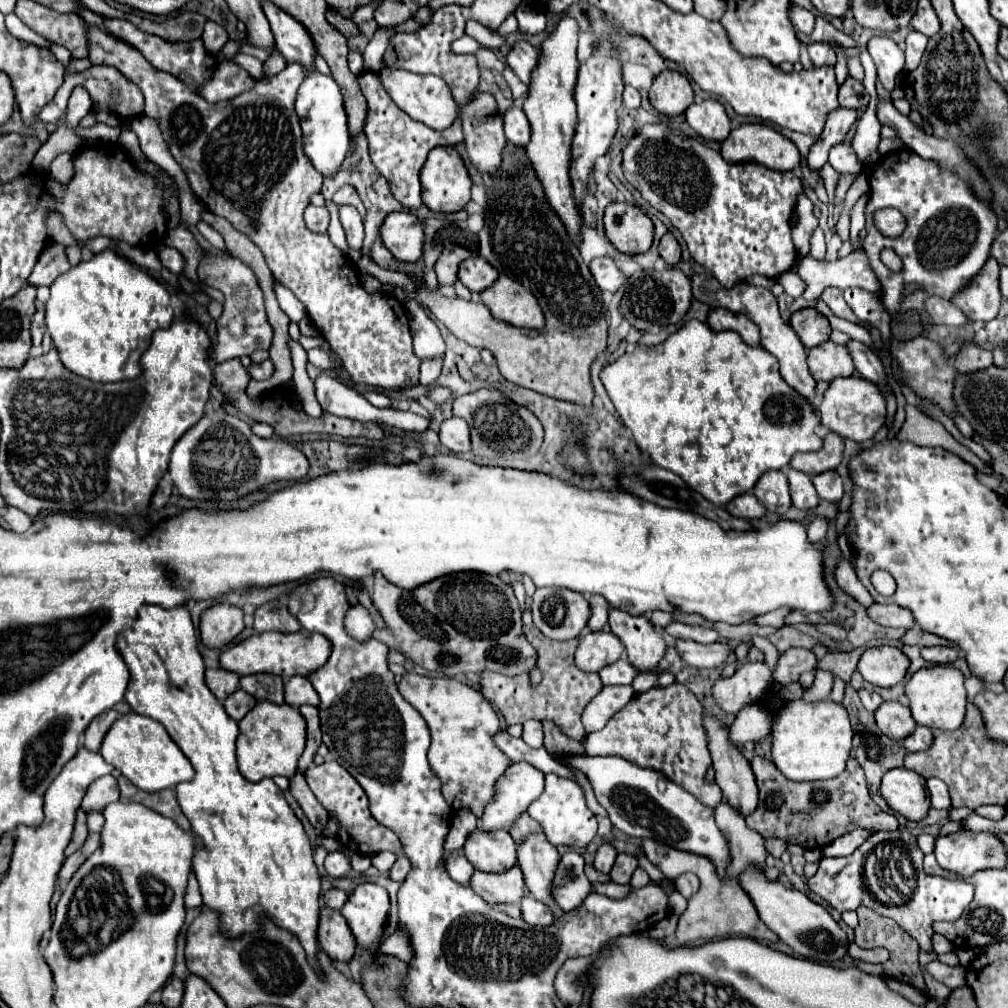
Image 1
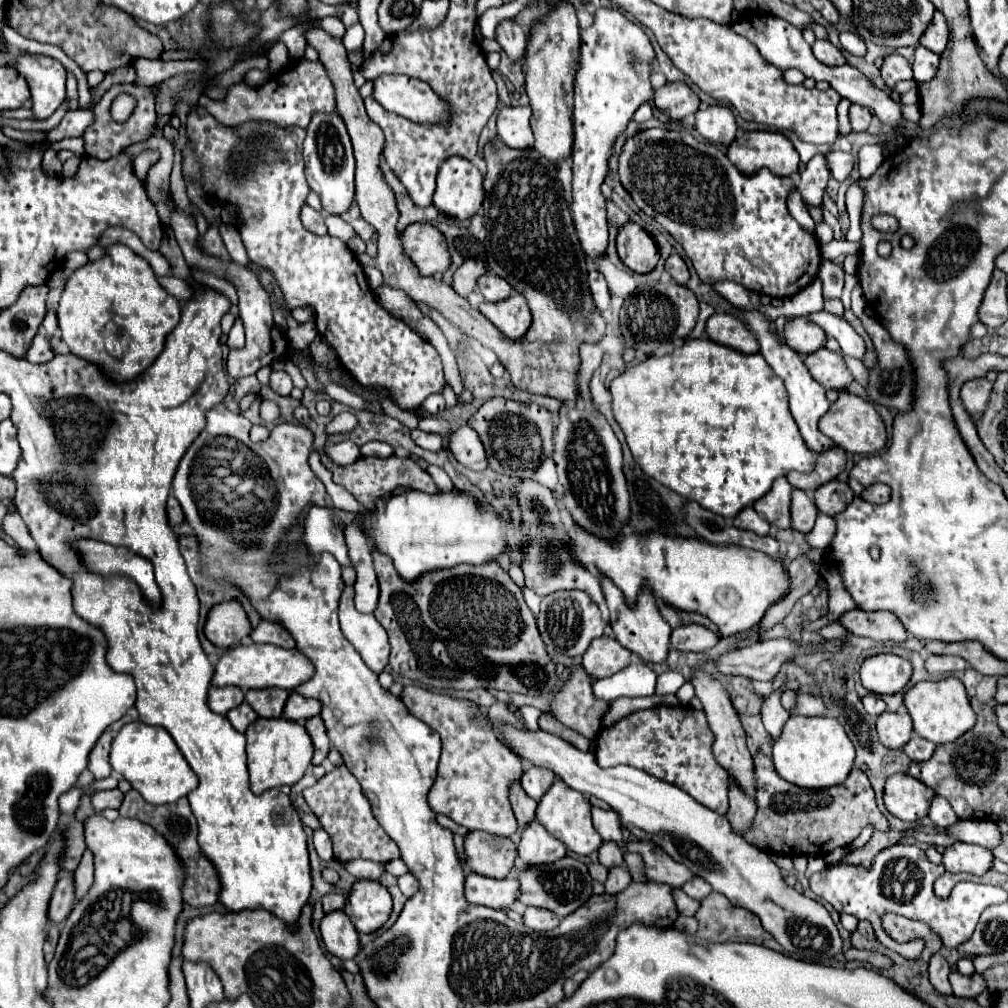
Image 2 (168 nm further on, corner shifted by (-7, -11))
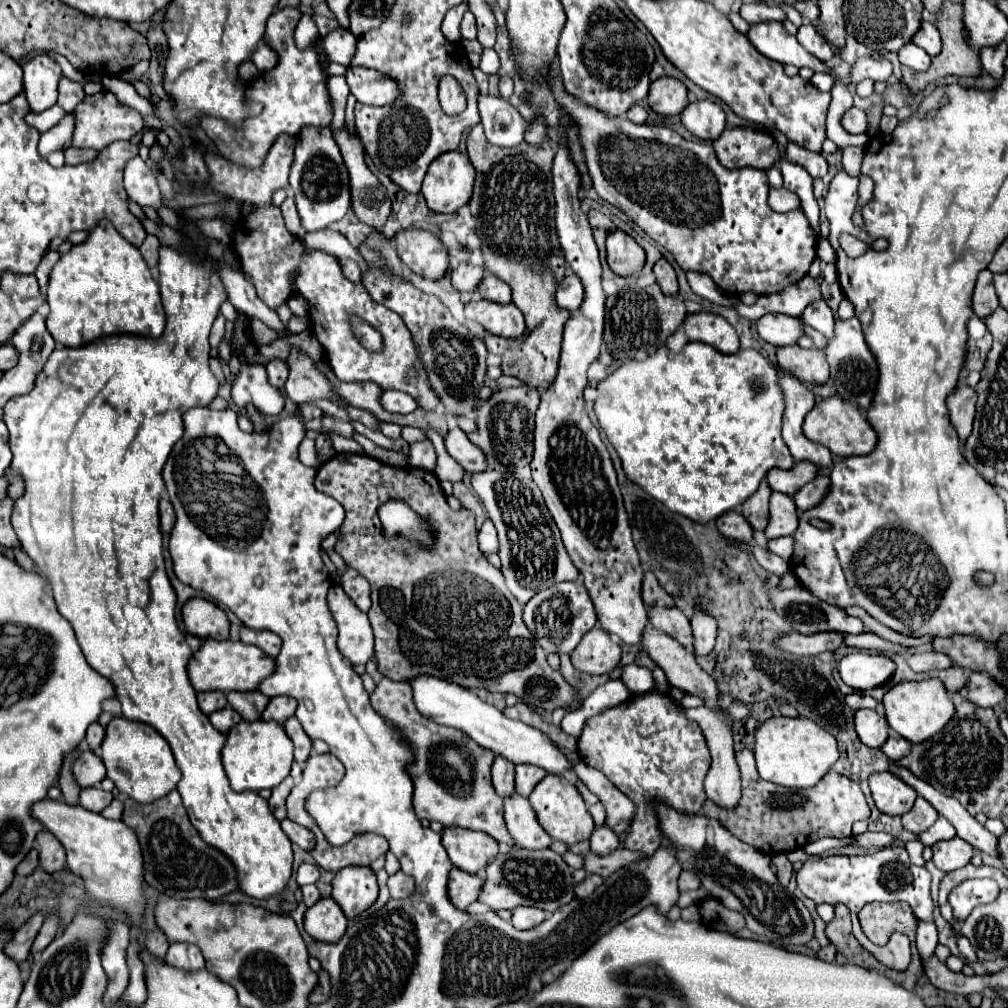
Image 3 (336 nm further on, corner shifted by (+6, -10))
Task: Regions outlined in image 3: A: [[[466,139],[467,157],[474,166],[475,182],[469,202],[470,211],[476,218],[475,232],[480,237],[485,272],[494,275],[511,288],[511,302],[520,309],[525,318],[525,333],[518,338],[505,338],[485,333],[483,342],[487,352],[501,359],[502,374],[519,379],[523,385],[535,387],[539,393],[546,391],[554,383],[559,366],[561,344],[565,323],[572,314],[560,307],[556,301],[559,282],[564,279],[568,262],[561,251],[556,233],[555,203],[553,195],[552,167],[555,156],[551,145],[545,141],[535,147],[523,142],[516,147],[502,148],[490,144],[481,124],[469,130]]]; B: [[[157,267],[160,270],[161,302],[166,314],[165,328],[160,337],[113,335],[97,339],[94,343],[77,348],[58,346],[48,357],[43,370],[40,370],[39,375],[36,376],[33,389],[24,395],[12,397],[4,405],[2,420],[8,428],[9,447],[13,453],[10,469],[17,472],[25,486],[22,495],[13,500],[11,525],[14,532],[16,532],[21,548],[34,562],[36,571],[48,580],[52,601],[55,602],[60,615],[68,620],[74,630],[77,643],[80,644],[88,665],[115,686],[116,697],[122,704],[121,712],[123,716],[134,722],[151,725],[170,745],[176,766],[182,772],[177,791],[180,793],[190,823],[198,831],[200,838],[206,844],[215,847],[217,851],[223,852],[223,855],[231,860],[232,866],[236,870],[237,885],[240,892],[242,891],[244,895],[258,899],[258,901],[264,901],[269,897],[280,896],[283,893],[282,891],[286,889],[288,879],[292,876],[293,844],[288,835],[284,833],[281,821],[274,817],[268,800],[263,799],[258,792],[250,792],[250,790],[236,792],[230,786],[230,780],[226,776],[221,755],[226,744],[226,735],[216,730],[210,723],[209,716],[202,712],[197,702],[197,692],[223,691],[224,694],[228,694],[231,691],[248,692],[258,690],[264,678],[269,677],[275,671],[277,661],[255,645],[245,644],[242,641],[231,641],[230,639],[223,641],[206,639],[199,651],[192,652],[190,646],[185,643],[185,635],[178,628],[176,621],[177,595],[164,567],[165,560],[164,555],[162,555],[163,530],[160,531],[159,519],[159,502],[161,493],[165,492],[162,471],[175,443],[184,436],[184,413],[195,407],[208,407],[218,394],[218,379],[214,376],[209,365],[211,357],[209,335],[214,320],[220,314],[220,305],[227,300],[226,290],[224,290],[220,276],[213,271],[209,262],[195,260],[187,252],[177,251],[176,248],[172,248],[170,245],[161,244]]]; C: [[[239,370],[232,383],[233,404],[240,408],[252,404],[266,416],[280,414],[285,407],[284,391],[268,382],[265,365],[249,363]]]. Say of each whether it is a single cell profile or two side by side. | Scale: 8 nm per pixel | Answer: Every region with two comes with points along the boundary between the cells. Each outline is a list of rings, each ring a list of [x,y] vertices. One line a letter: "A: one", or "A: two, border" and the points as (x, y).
A: one
B: two, border (194, 653), (186, 666), (189, 683), (196, 692)
C: one

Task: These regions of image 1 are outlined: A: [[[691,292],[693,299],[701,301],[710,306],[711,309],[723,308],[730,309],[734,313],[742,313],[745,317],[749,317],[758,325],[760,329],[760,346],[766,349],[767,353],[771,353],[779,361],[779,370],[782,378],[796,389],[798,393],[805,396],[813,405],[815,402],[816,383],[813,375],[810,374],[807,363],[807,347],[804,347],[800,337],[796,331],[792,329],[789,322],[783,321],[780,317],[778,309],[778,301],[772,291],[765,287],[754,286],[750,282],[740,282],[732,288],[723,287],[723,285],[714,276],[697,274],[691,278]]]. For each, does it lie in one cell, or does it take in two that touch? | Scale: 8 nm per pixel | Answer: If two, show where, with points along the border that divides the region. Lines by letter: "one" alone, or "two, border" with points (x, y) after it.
A: one

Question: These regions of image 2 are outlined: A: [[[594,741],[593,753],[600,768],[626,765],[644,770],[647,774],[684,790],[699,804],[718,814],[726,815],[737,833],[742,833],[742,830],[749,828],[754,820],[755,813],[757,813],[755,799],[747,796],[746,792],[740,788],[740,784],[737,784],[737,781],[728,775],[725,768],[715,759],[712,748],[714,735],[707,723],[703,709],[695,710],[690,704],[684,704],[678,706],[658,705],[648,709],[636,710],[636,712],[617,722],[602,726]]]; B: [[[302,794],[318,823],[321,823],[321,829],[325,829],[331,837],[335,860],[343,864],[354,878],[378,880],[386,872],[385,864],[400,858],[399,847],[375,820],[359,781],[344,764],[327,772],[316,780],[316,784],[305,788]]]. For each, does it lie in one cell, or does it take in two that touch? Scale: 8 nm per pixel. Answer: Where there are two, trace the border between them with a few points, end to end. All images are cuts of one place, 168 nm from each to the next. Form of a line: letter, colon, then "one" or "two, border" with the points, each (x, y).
A: two, border (728, 775), (727, 795), (726, 814)
B: two, border (343, 864), (361, 858), (378, 861), (384, 865)

